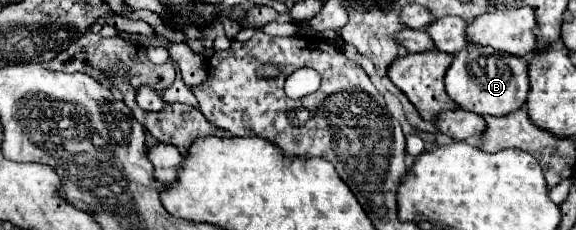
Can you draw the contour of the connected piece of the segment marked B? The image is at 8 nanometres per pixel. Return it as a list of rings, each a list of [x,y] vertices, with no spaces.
[[[467,45],[467,49],[455,55],[453,65],[445,75],[447,95],[465,111],[477,115],[507,115],[519,109],[527,101],[529,75],[527,61],[515,55],[501,55],[491,47]]]

